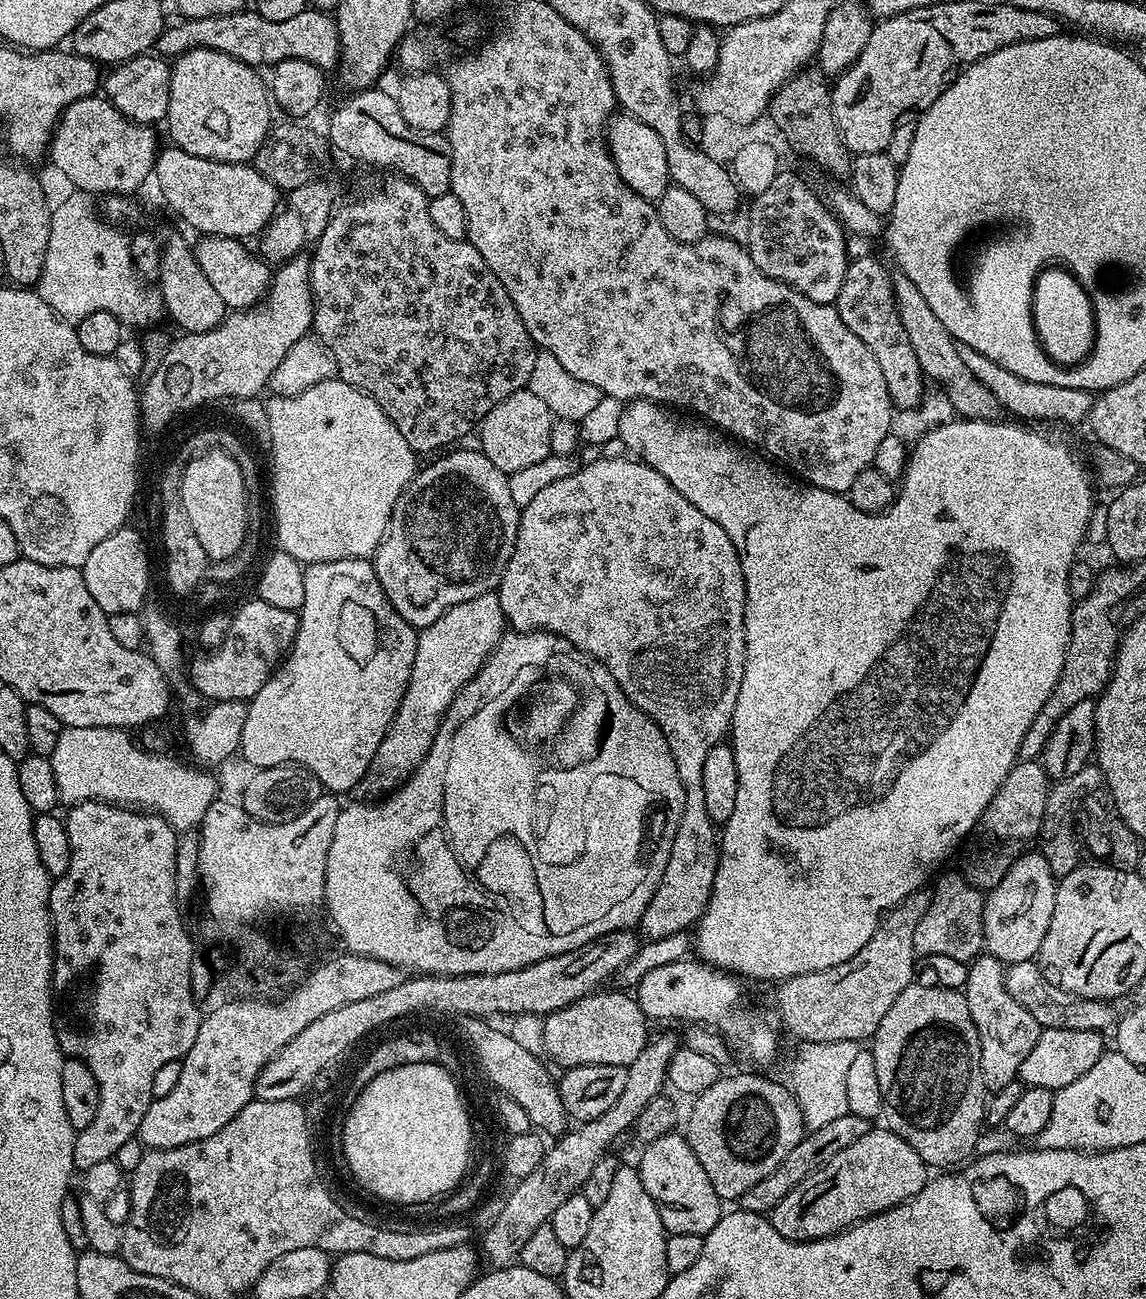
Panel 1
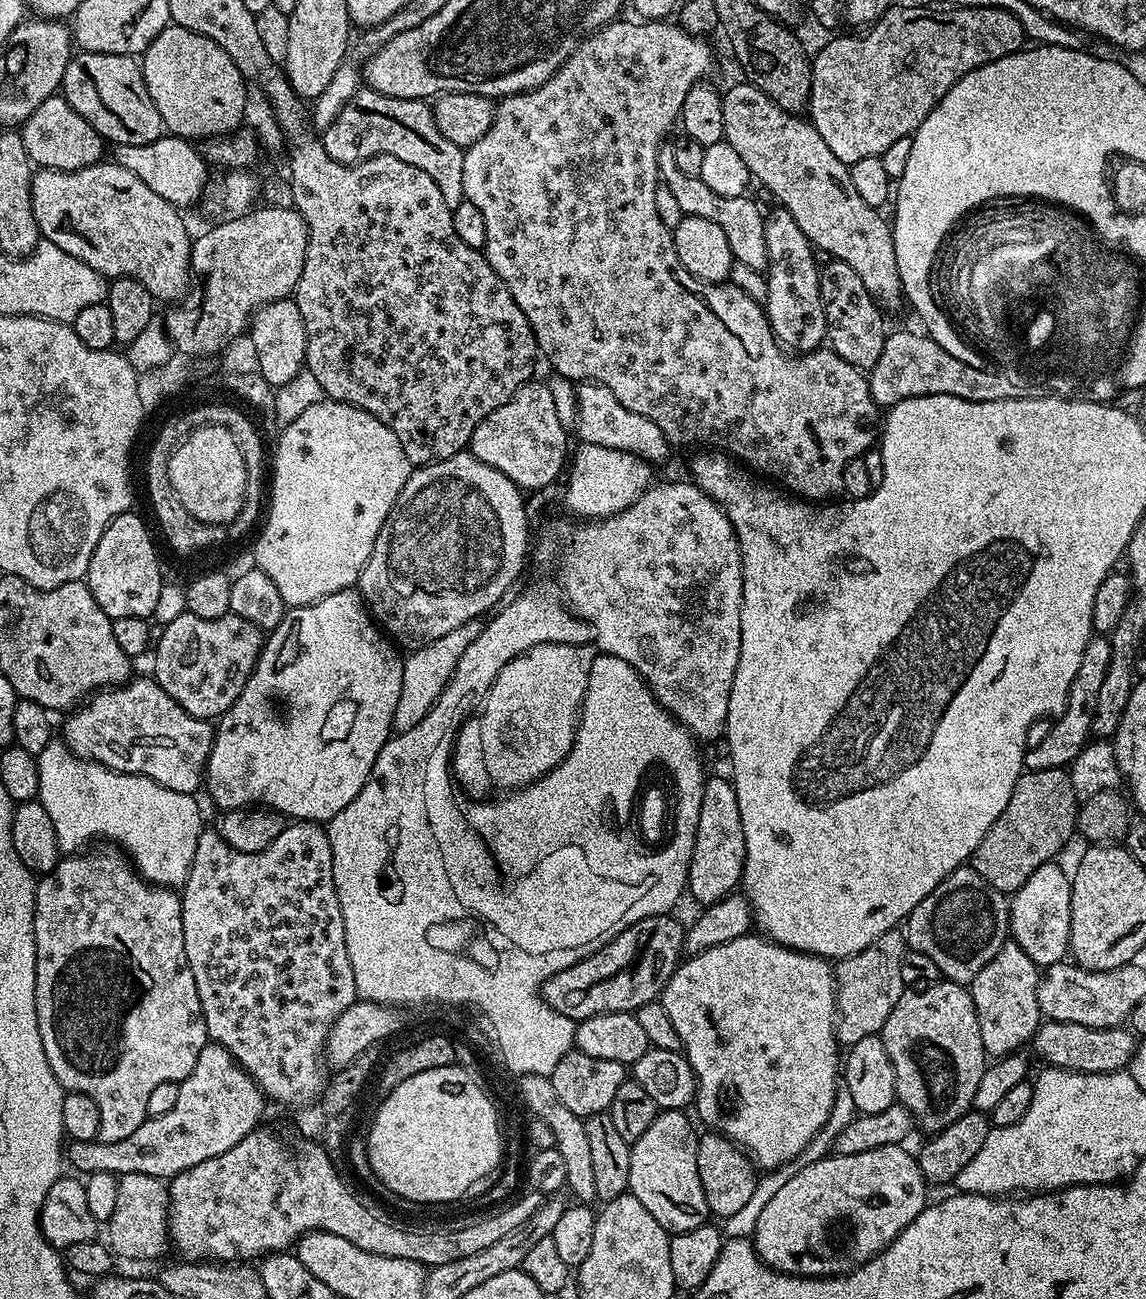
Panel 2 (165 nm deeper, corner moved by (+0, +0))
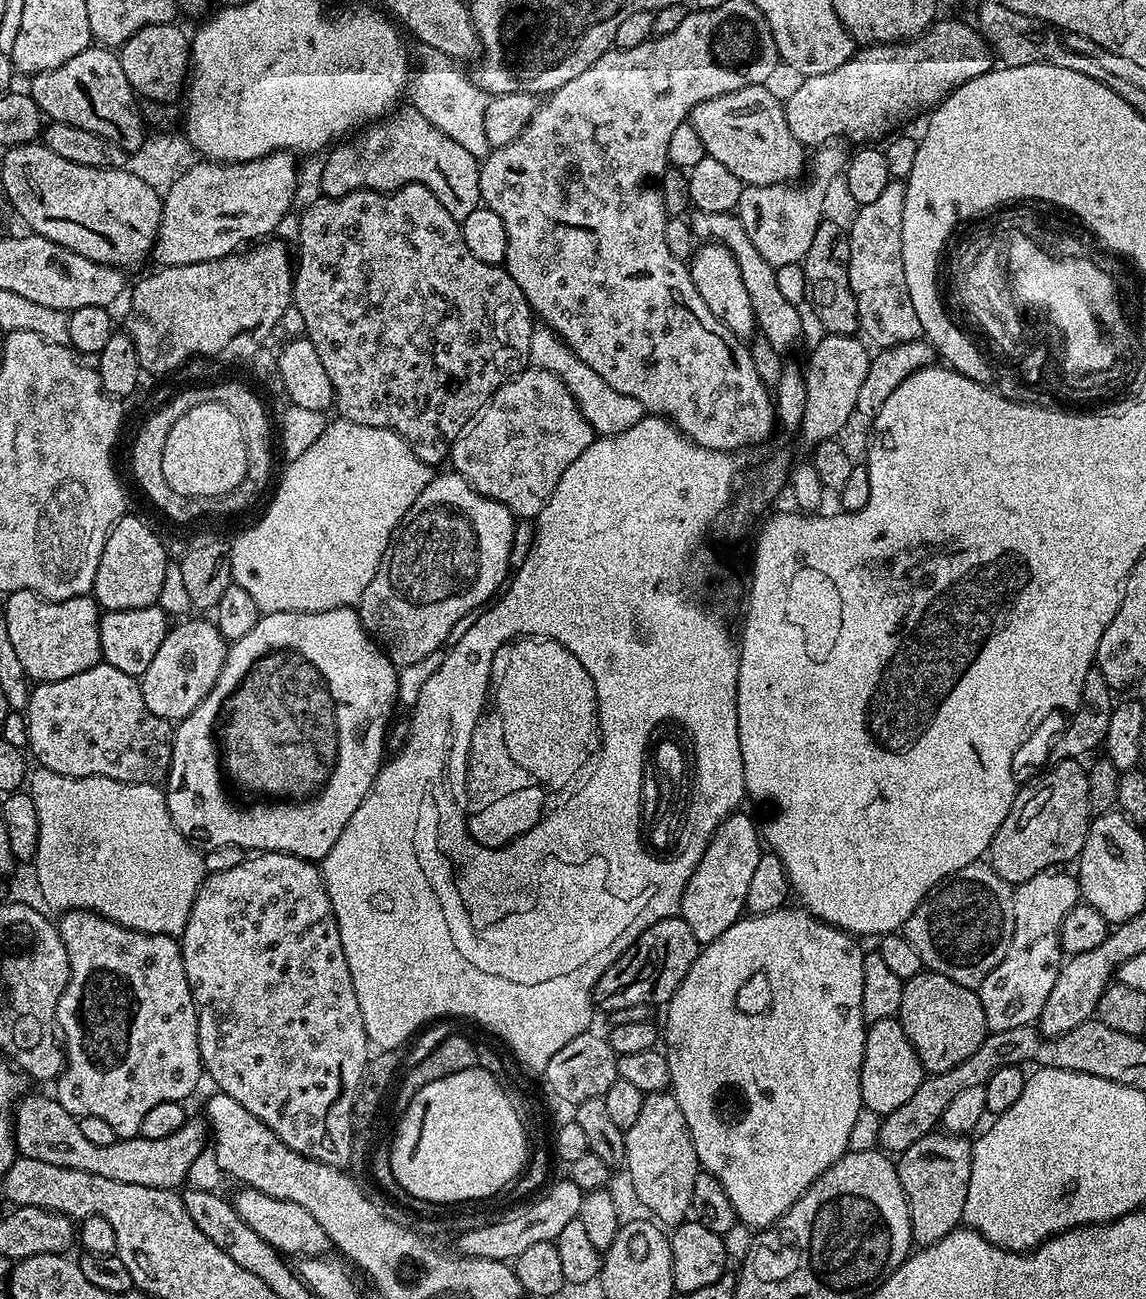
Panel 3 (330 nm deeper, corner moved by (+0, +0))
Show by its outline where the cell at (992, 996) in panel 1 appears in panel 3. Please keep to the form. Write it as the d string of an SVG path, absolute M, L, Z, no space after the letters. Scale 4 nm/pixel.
M1068 870L1034 874L1034 878L1015 885L1014 930L1006 958L986 974L978 989L982 1014L986 1014L986 1022L993 1032L1035 1025L1042 1014L1062 965L1060 927L1069 910L1082 900L1079 879L1064 871Z

